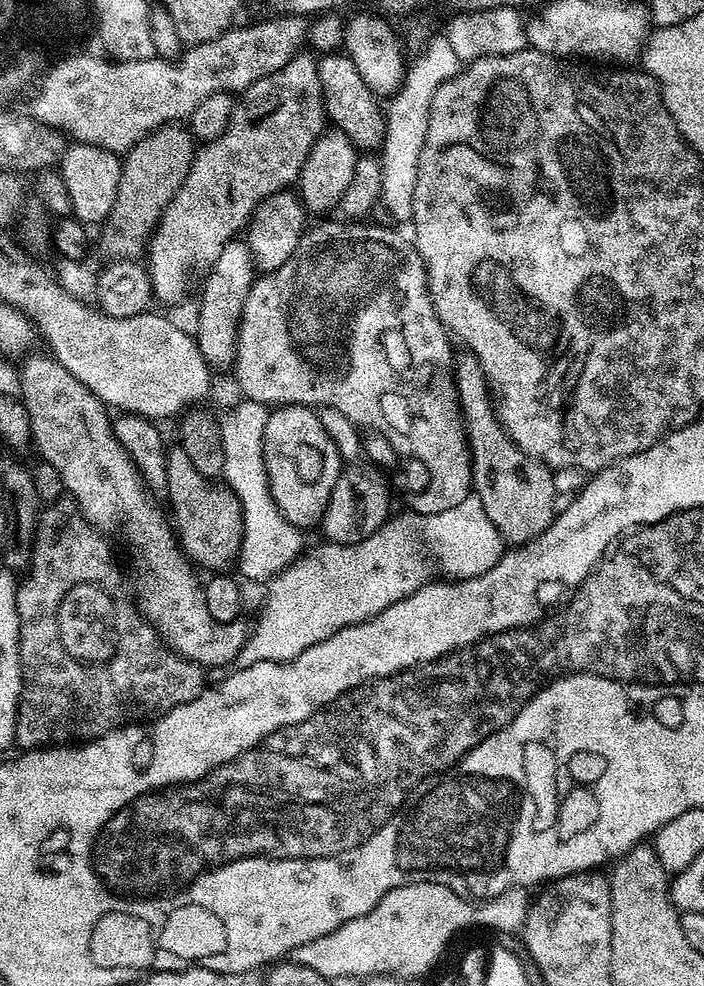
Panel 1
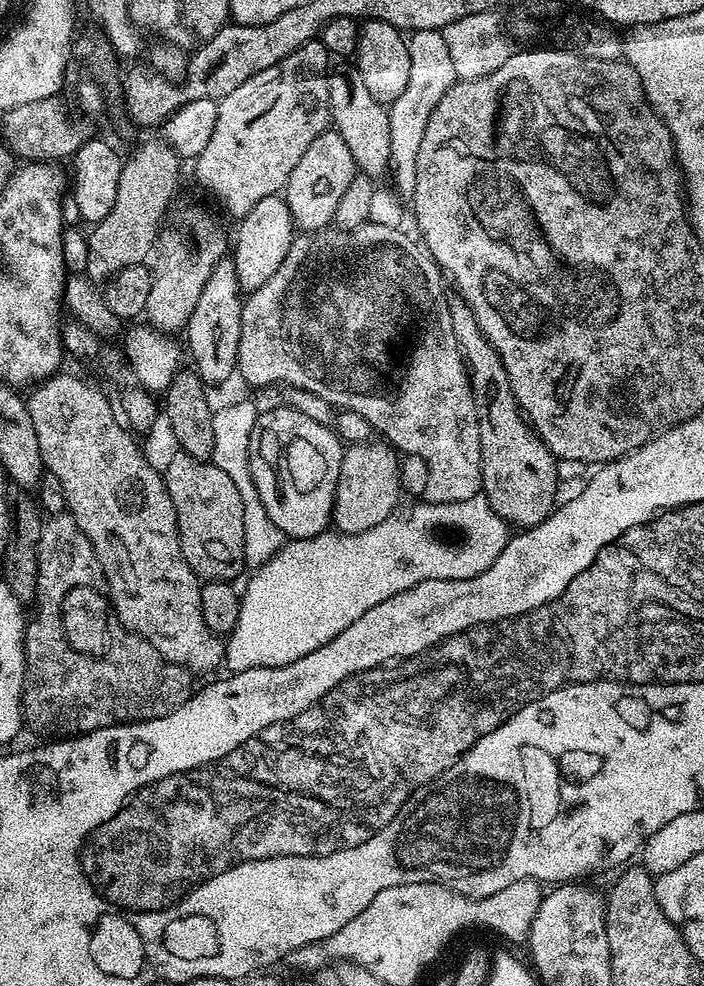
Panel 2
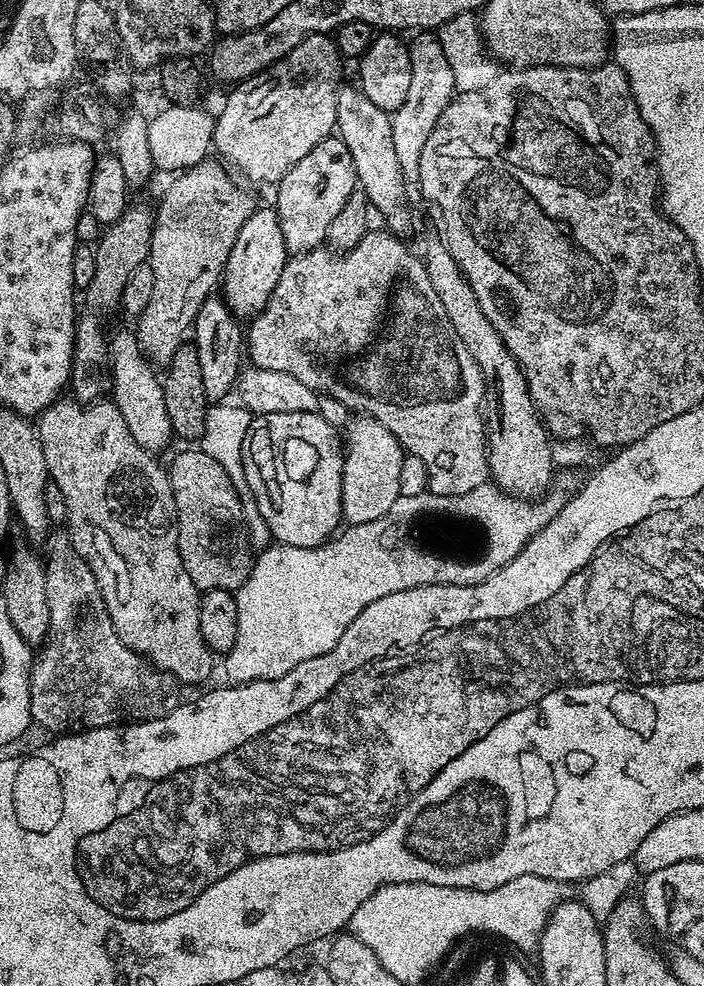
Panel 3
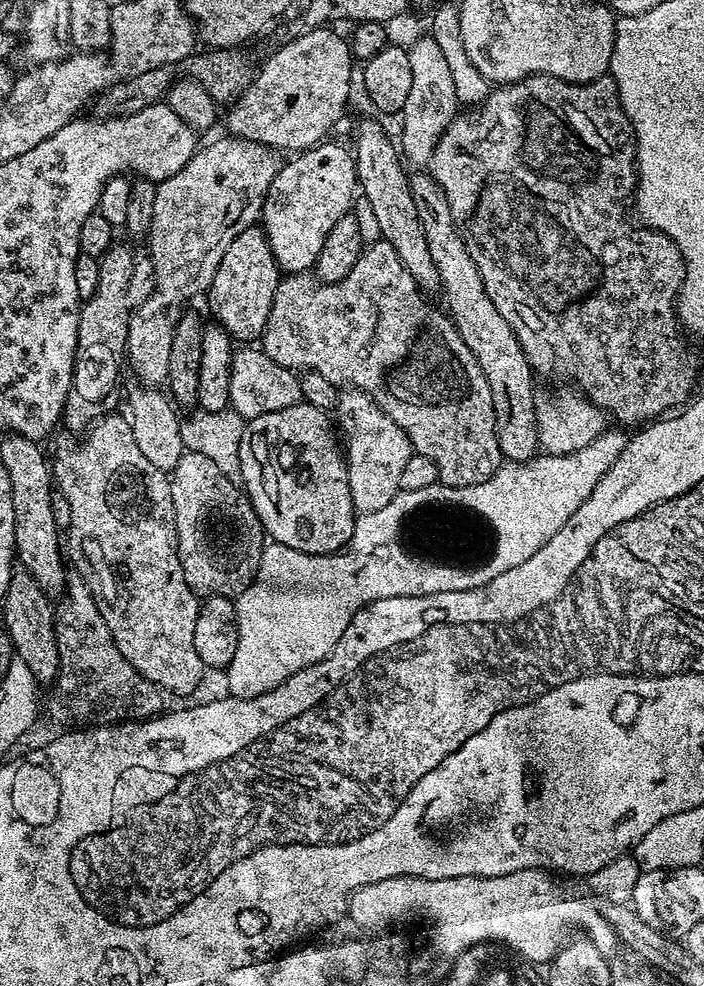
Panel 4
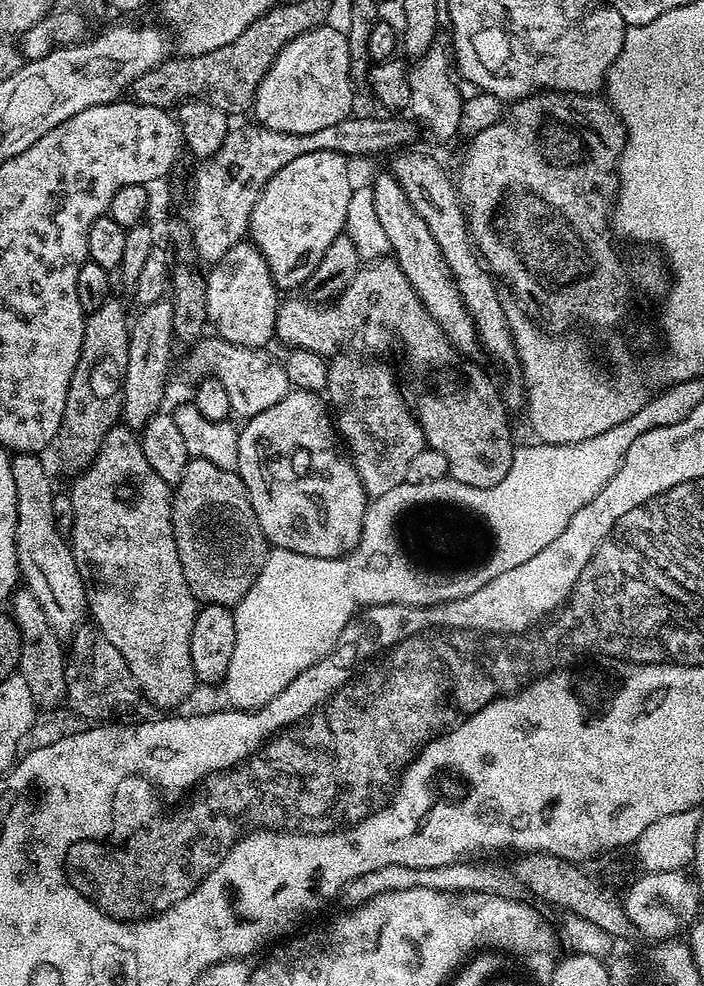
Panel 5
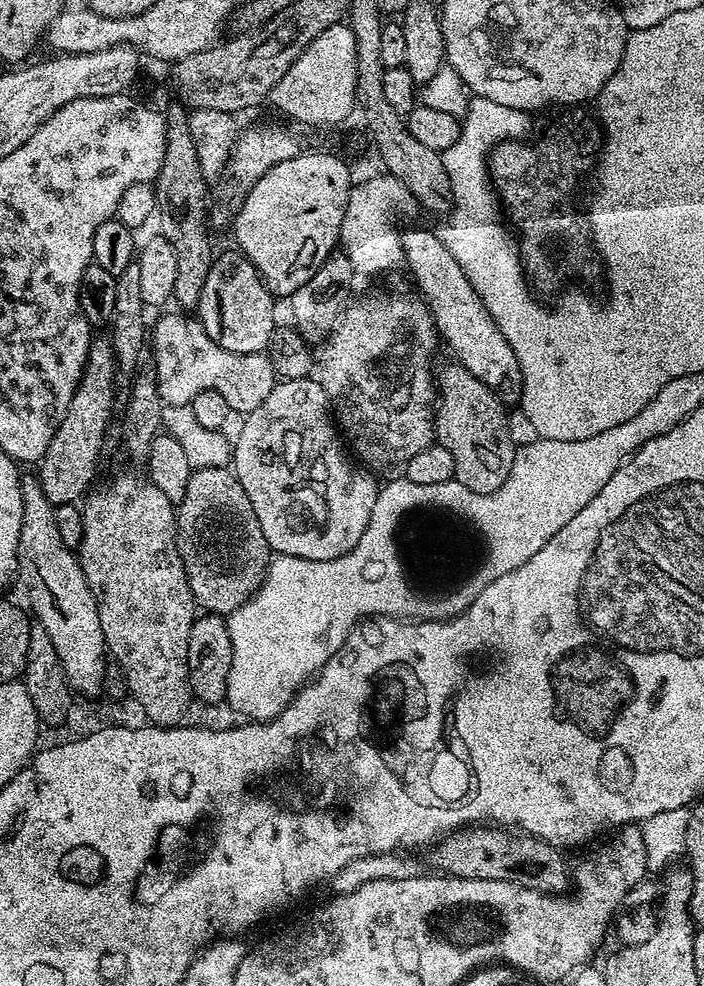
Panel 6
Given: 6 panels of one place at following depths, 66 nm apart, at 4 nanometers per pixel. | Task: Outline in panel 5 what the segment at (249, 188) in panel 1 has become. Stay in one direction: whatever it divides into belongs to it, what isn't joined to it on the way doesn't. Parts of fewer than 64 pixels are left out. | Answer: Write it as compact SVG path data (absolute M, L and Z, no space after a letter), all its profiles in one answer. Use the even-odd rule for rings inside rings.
M325 22L302 33L273 58L250 107L259 127L292 135L314 134L353 115L354 85L350 74L348 37L341 29L339 32L330 25Z

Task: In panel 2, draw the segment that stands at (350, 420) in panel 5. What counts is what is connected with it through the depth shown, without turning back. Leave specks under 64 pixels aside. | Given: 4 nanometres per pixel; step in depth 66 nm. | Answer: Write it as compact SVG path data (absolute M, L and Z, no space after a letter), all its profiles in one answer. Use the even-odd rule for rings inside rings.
M373 438L366 444L353 444L344 448L344 457L338 470L338 486L334 494L332 524L335 531L349 536L362 534L370 526L378 526L401 503L400 456L397 449L380 438Z

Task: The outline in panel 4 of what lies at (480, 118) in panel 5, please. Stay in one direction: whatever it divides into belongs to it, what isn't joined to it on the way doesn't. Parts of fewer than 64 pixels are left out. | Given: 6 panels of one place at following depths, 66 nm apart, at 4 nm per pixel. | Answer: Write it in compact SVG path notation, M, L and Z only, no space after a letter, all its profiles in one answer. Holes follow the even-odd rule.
M424 36L413 45L410 44L408 49L413 83L410 85L409 97L406 98L406 104L400 113L403 128L400 150L410 164L412 162L422 168L432 157L433 148L440 140L446 126L458 114L460 105L447 61L435 40L430 36Z

